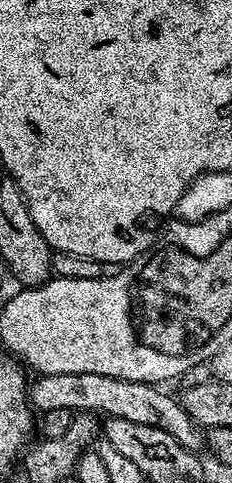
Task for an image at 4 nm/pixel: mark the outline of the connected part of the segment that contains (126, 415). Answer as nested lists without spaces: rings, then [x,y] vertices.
[[[96,373],[41,375],[34,381],[28,390],[28,401],[31,407],[39,413],[43,414],[57,408],[64,408],[71,412],[99,412],[100,410],[107,417],[160,427],[189,450],[199,451],[203,445],[204,440],[197,425],[188,417],[181,403],[175,397],[173,399],[162,392],[163,389],[153,383],[120,380],[118,377]]]

